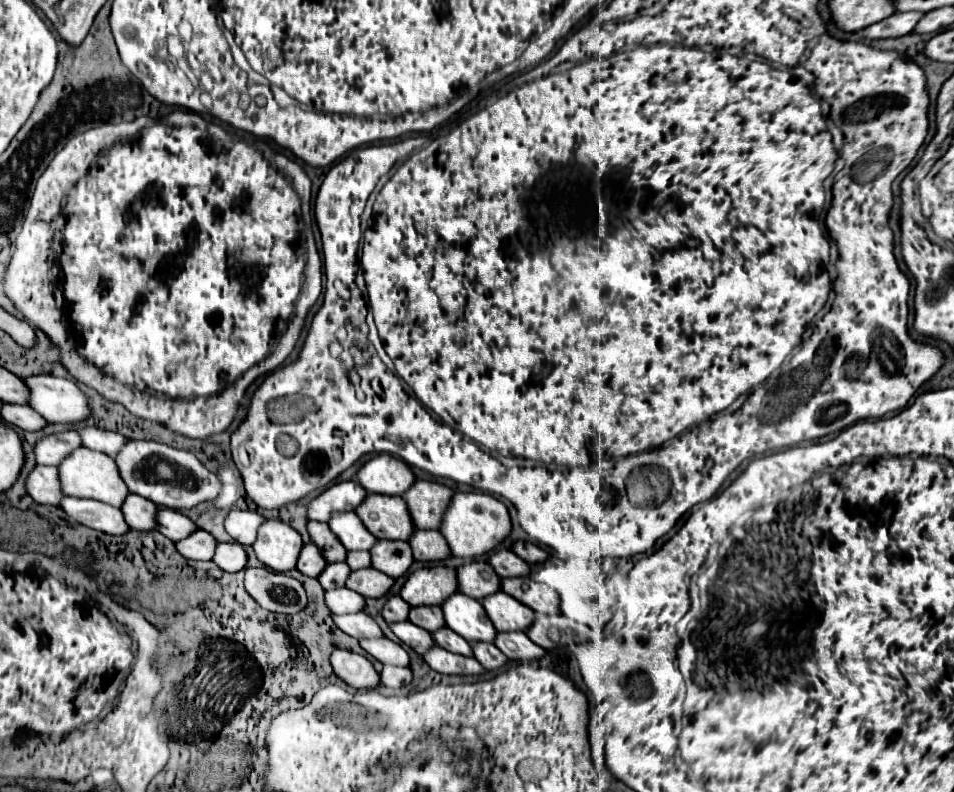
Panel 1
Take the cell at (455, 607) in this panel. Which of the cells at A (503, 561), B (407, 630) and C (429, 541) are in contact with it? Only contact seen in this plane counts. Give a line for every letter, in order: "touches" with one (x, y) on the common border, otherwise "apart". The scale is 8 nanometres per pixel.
A: apart
B: apart
C: apart

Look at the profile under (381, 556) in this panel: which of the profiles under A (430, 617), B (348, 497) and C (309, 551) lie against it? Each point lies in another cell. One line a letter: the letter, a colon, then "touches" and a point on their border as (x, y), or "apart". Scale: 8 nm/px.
A: apart
B: apart
C: apart

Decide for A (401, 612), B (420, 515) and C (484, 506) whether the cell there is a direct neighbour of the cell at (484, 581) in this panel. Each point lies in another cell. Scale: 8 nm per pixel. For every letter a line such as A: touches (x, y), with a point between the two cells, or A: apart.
A: apart
B: apart
C: touches (475, 558)

